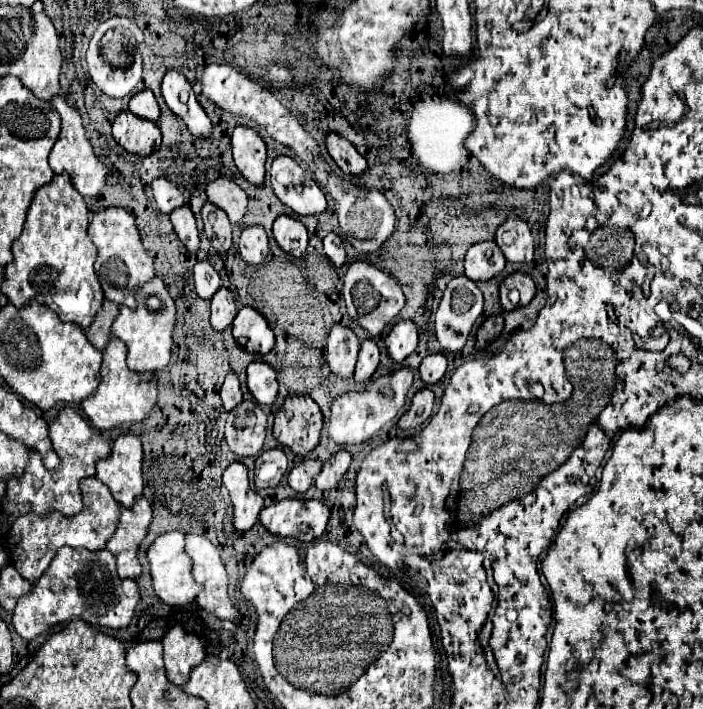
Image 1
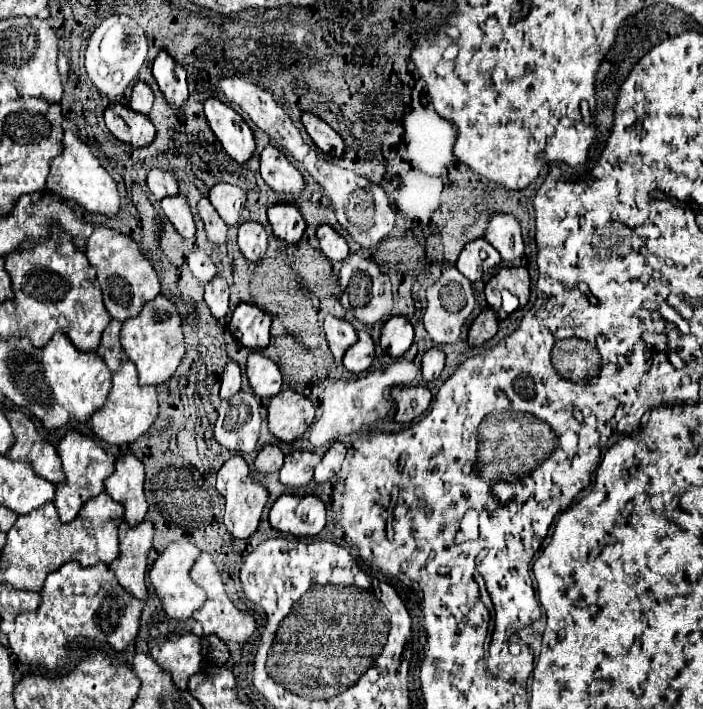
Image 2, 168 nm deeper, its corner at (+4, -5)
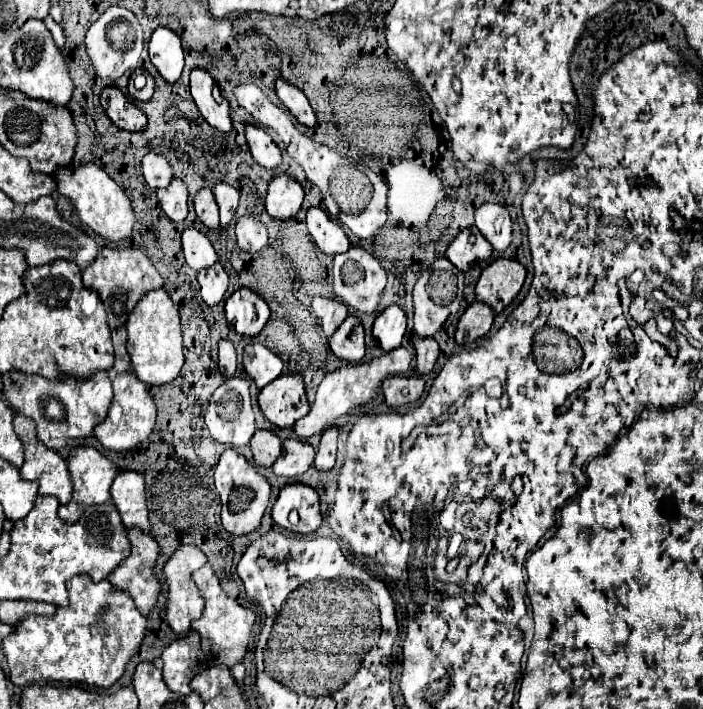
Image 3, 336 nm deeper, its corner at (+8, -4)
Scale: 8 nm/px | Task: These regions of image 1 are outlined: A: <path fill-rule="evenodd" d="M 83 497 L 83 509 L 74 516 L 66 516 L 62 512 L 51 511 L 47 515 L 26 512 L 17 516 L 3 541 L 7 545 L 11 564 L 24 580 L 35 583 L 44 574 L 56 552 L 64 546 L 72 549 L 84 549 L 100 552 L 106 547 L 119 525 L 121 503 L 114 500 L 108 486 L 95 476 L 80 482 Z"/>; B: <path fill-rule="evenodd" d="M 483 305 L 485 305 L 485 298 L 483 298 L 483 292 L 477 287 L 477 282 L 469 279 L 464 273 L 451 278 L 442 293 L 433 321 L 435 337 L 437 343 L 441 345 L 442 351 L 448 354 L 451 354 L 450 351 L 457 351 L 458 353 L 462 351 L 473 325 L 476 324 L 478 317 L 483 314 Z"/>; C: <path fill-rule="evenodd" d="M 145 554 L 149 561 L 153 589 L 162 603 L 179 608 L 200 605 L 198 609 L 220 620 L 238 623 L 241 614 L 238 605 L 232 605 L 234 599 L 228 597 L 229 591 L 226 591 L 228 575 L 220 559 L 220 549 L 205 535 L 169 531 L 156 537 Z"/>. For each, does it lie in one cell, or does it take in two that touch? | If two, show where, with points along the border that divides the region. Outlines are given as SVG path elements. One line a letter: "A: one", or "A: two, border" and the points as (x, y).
A: one
B: one
C: two, border (187, 534), (184, 537), (184, 548), (192, 563), (192, 576), (200, 588), (194, 604)

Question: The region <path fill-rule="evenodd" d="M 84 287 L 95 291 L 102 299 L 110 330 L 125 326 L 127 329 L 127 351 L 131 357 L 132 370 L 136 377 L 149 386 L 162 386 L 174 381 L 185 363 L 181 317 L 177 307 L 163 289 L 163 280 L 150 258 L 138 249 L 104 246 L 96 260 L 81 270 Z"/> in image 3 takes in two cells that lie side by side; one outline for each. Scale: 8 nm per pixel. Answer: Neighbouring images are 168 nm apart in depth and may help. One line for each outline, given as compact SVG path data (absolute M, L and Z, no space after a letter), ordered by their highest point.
M104 246L98 252L96 260L81 270L84 287L95 291L102 299L106 310L110 330L125 326L128 317L148 291L163 288L163 280L150 258L138 249L129 247Z
M163 288L148 291L130 313L127 329L127 351L136 377L149 386L162 386L174 381L185 363L181 317Z

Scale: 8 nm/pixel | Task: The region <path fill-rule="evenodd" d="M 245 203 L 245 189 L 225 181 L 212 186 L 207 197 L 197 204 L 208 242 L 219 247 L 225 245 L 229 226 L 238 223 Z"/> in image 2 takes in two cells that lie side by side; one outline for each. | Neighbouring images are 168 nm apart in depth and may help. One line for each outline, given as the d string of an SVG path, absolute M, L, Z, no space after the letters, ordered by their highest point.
M221 181L212 186L207 197L213 209L216 209L216 213L220 215L221 221L226 222L230 227L238 223L246 203L245 189Z
M208 197L201 198L197 206L199 217L204 222L208 242L223 247L227 241L229 226L221 221L220 215L216 213L216 209L213 209Z

